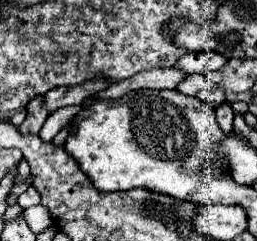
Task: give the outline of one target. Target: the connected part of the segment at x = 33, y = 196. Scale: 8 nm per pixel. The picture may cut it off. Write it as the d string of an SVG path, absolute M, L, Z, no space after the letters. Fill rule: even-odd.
M29 186L29 188L19 196L19 206L21 206L21 208L29 208L29 206L37 206L37 204L41 204L41 196L39 196L39 192L37 192L33 186Z

